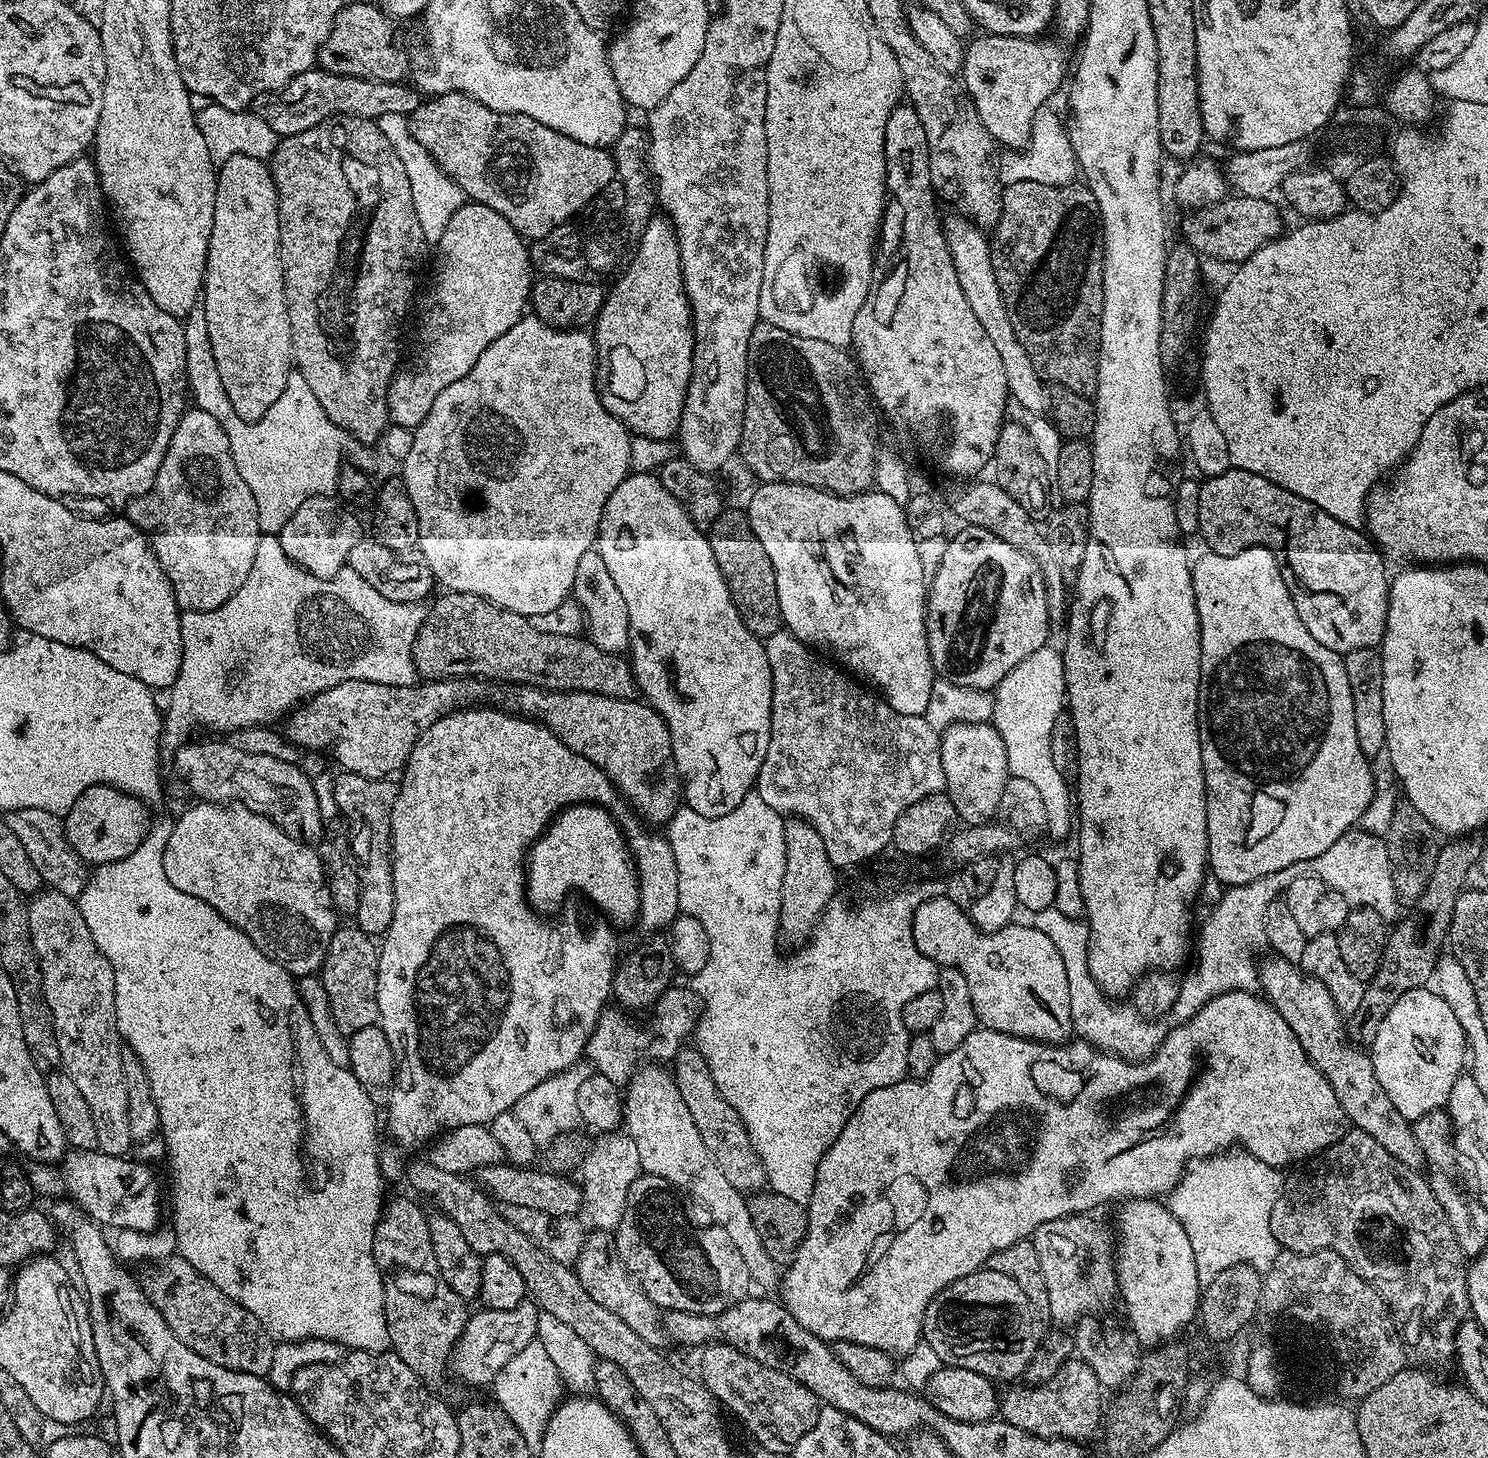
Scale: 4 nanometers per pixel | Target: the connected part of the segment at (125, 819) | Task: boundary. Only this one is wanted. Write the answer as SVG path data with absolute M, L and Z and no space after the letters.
M99 784L90 786L70 806L68 812L63 813L64 833L70 842L70 846L77 854L84 859L85 864L95 866L95 864L108 864L115 866L119 860L124 860L147 838L150 831L150 819L148 820L149 805L140 800L137 796L131 796L129 792L123 792L120 788L115 788L109 784Z

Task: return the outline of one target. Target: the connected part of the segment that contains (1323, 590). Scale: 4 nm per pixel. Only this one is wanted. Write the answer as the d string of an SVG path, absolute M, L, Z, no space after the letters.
M1234 467L1228 468L1224 474L1210 477L1201 483L1198 494L1198 522L1200 523L1199 535L1204 536L1205 542L1208 543L1207 547L1220 556L1233 556L1254 546L1269 548L1274 554L1274 558L1278 558L1280 573L1286 582L1286 590L1290 590L1290 598L1294 598L1294 610L1298 610L1298 618L1302 618L1302 626L1306 626L1306 630L1310 630L1310 634L1314 634L1314 639L1317 642L1322 642L1322 646L1341 654L1354 650L1366 650L1367 648L1379 649L1386 634L1390 572L1384 569L1385 557L1377 551L1371 539L1360 528L1351 528L1338 522L1338 518L1326 514L1326 510L1314 506L1314 502L1310 502L1306 498L1298 498L1298 494L1290 494L1290 490L1282 490L1282 486L1270 482L1270 478L1262 478L1262 474L1250 474L1250 470Z

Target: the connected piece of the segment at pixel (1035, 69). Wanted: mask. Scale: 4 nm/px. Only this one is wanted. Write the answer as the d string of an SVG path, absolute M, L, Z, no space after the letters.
M980 34L964 49L962 84L969 93L992 96L991 123L997 141L1005 149L1020 150L1031 136L1032 120L1045 107L1043 104L1059 90L1060 83L1063 80L1065 83L1069 72L1068 52L1056 40Z

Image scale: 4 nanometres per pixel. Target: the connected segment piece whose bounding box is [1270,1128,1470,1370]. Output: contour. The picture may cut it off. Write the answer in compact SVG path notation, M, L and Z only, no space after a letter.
M1352 1128L1344 1133L1338 1142L1334 1142L1330 1147L1324 1149L1319 1156L1311 1157L1299 1166L1293 1167L1283 1177L1282 1187L1278 1198L1274 1202L1274 1207L1270 1212L1270 1230L1275 1240L1280 1244L1281 1249L1286 1252L1321 1252L1330 1250L1340 1255L1343 1260L1370 1286L1374 1286L1380 1292L1380 1297L1388 1304L1392 1311L1392 1318L1396 1322L1396 1329L1400 1332L1400 1340L1409 1353L1417 1356L1421 1365L1432 1370L1440 1370L1443 1364L1451 1365L1456 1355L1456 1332L1460 1329L1463 1320L1470 1316L1470 1298L1468 1297L1468 1270L1466 1267L1466 1257L1460 1251L1458 1242L1454 1238L1454 1230L1450 1230L1450 1222L1438 1202L1434 1198L1434 1190L1430 1190L1427 1179L1417 1169L1406 1166L1390 1154L1390 1150L1385 1150L1379 1142L1374 1142L1370 1134L1366 1134L1361 1128Z

